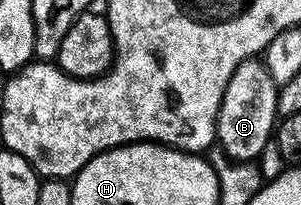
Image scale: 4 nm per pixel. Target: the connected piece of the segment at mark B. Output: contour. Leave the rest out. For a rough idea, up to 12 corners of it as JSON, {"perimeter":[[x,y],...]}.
{"perimeter":[[264,61],[240,64],[217,119],[234,163],[274,143],[279,86]]}

